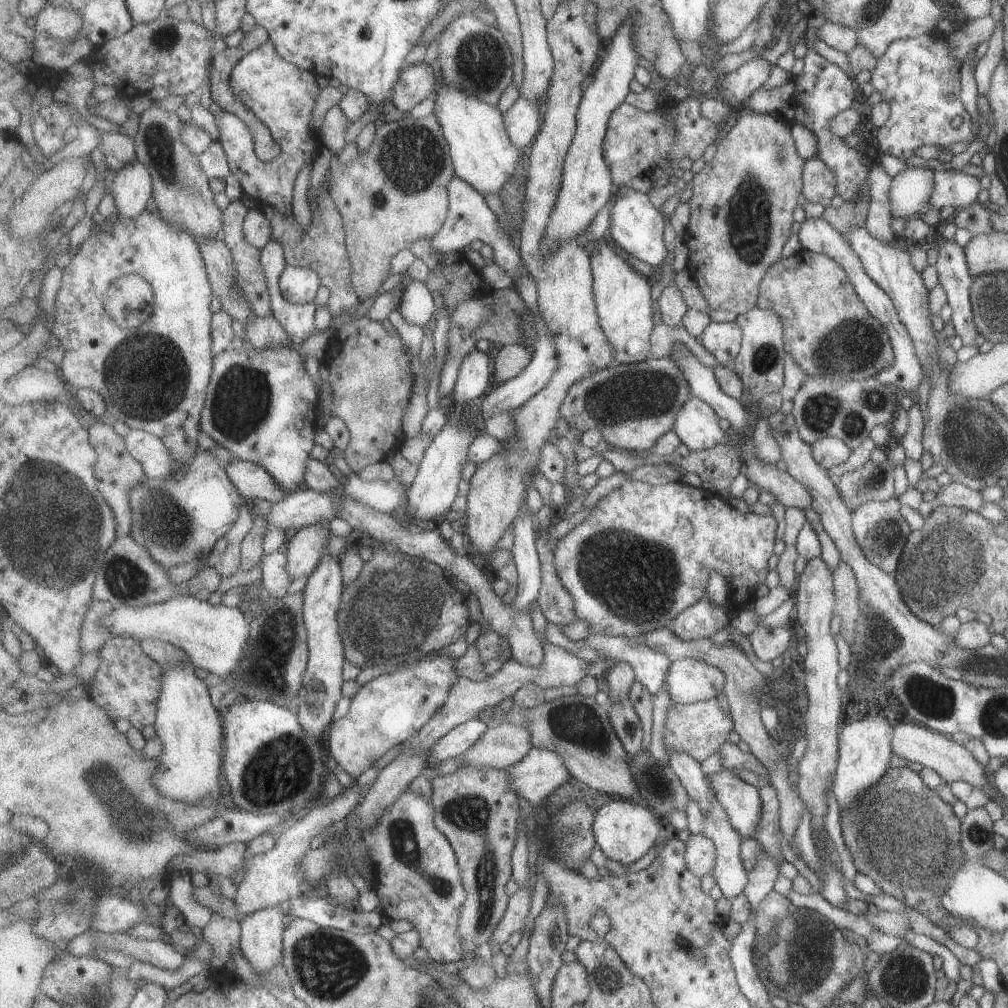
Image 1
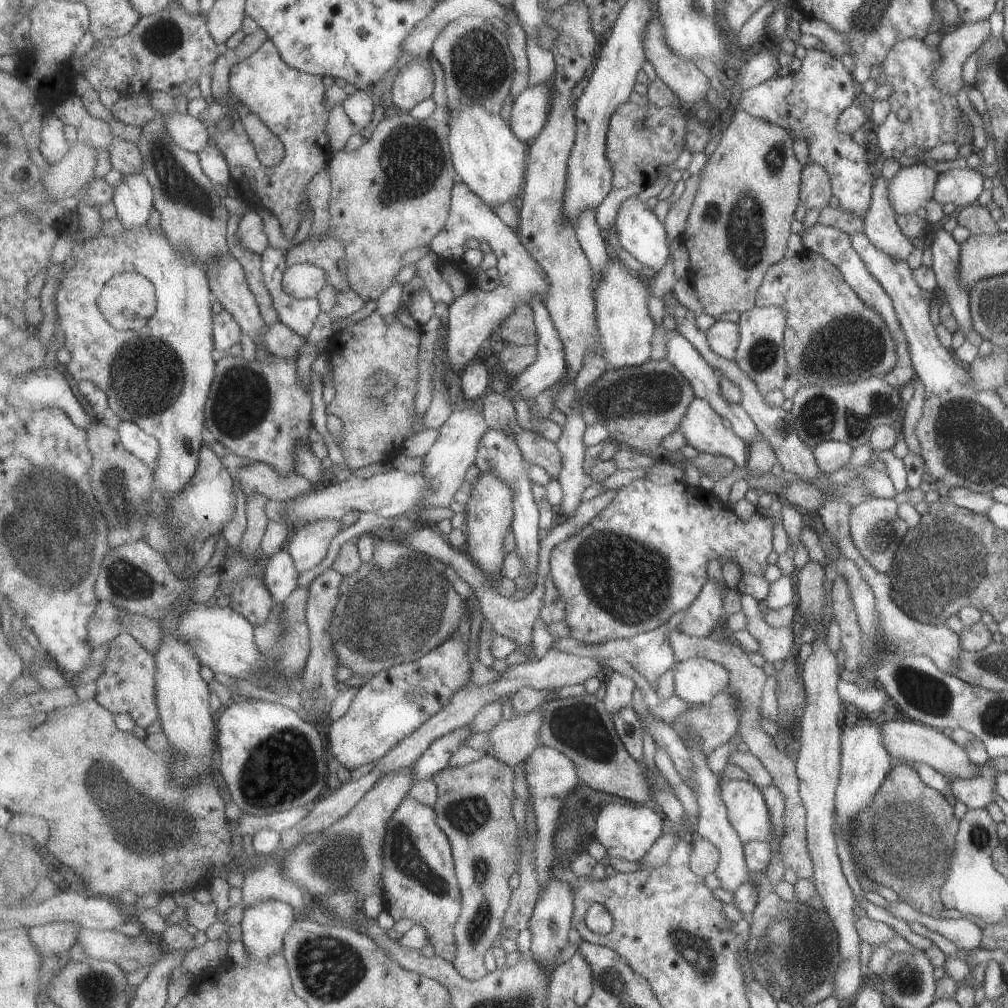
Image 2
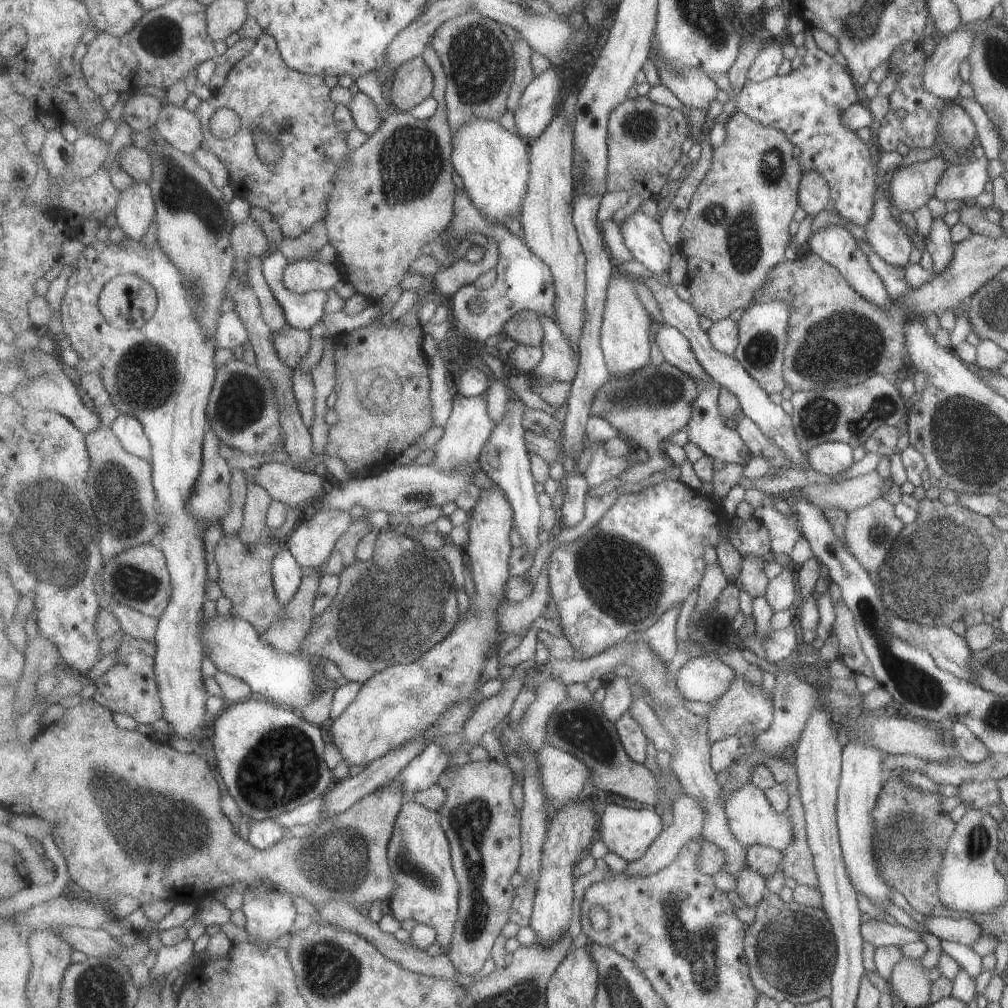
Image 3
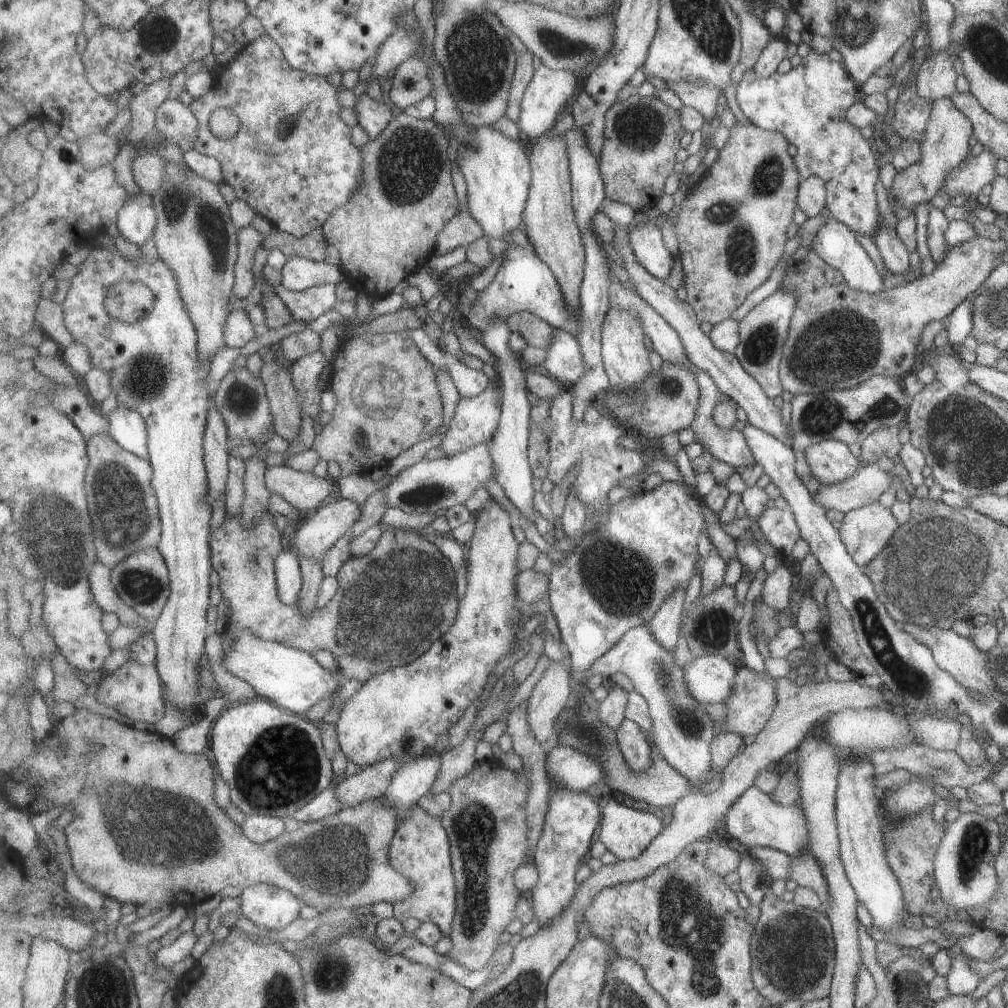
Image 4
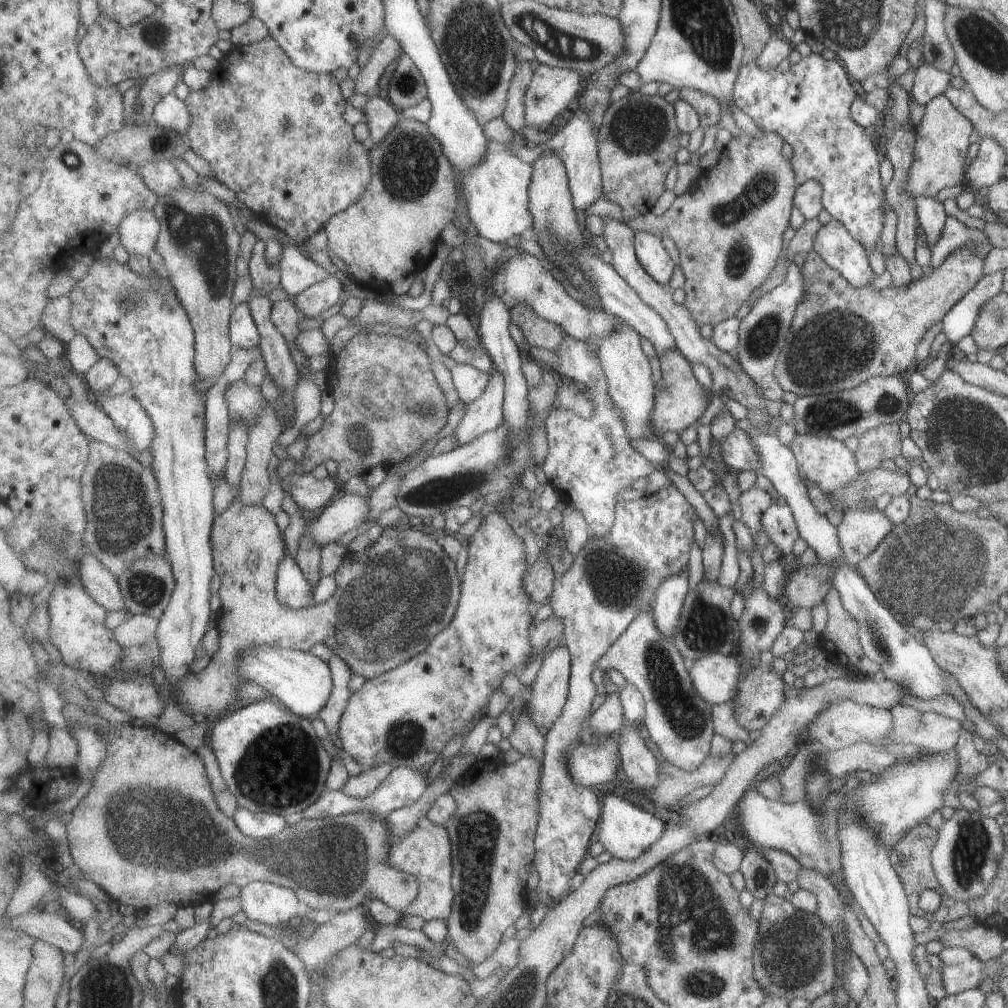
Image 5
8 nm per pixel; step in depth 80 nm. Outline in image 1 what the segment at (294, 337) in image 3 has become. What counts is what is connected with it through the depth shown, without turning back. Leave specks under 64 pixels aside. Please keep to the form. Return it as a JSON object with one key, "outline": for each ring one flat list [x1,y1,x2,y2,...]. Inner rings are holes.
{"outline":[[251,315,245,326,246,338,255,349,292,344,288,332,273,315,266,317]]}

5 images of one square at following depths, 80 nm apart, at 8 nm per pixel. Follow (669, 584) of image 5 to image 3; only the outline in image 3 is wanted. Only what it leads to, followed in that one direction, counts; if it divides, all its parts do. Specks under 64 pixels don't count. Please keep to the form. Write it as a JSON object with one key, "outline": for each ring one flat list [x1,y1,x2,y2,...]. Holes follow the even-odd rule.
{"outline":[[677,604,677,607,665,612,652,628,639,633,641,642,649,644,649,648,653,648,653,652,657,652,657,656,665,662,670,663,677,654,677,618,681,607,682,604]]}

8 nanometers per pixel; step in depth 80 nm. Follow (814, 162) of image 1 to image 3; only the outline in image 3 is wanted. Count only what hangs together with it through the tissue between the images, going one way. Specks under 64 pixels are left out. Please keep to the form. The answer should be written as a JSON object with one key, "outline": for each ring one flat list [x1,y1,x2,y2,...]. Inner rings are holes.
{"outline":[[803,172,800,183,800,208,809,216,819,215,831,198,830,186,823,174,819,172]]}

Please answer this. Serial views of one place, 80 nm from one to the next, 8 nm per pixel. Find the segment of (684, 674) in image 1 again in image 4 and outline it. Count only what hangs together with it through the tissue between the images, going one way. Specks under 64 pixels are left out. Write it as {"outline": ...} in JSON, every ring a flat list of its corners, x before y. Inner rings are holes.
{"outline":[[705,655,692,660,685,671,691,694,703,704,724,703,733,694,739,666,720,655]]}

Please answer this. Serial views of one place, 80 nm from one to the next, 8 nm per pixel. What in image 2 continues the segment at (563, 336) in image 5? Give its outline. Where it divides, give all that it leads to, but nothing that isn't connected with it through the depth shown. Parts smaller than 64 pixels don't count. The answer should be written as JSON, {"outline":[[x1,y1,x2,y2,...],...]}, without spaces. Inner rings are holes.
{"outline":[[529,303,517,305,502,326,497,328,494,339,502,340,505,344,536,345,539,332,533,307]]}

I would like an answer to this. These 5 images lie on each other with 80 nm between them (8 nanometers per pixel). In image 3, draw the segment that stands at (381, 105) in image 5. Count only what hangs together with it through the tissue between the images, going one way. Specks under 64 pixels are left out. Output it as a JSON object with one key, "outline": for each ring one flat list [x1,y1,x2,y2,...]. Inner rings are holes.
{"outline":[[354,91,353,98,349,103,355,118,356,128,365,135,371,136,378,132,386,119,386,112,379,109,376,101,360,91]]}

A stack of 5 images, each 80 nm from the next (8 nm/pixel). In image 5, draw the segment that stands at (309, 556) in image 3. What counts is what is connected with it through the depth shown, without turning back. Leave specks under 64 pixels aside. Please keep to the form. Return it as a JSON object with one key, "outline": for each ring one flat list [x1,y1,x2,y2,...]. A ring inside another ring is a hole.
{"outline":[[340,493,330,506,321,510,306,530,319,546,328,546,369,520,370,496]]}

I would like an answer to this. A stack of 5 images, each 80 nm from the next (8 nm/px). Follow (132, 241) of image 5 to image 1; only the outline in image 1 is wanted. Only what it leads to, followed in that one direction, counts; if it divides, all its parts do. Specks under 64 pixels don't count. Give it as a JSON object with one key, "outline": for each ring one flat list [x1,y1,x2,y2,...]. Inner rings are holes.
{"outline":[[138,159,120,168,109,188,115,198,115,205,120,215,137,218,147,208,149,198,154,194,151,173]]}

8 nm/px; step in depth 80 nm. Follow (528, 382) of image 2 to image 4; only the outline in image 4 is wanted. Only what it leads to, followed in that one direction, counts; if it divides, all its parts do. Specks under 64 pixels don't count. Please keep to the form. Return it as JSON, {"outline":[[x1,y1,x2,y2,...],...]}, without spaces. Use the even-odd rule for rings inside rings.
{"outline":[[555,329,553,346,549,346,549,356,541,366,548,376,561,384,572,385,585,376,585,360,583,348,578,336]]}

